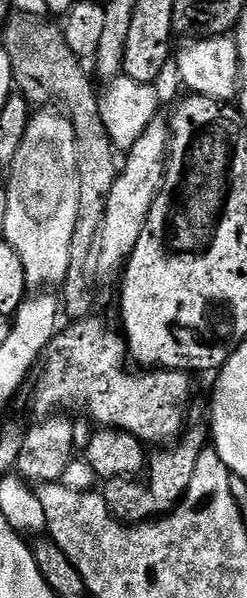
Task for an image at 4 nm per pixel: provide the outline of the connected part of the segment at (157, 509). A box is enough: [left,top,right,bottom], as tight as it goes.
[102,426,206,524]

